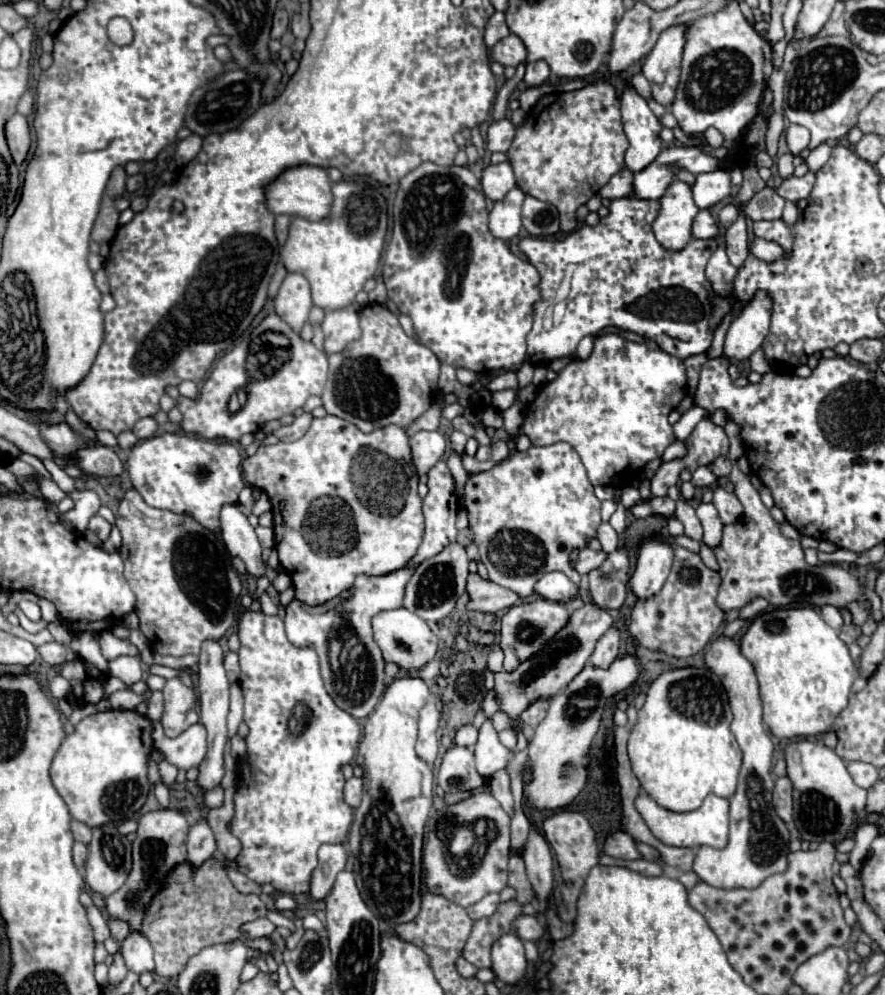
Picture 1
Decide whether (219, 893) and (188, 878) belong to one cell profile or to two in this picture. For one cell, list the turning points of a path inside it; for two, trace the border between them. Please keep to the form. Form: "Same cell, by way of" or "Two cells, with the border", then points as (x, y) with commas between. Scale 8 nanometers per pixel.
Same cell, by way of (193, 889)

